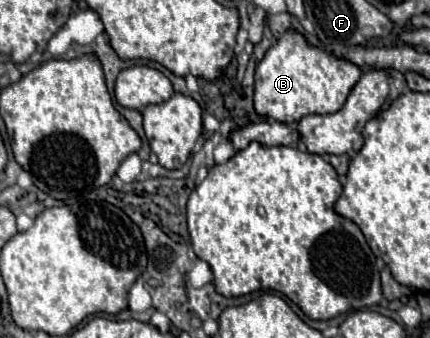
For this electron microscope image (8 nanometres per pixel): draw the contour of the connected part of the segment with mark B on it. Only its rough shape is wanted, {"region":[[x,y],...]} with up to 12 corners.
{"region":[[288,30],[254,74],[260,116],[338,112],[362,70]]}

